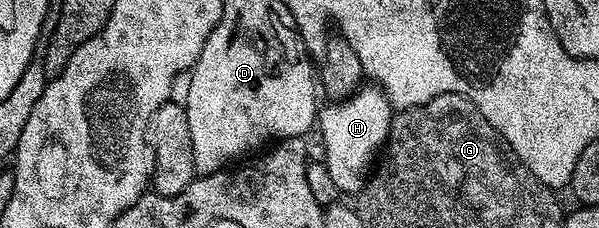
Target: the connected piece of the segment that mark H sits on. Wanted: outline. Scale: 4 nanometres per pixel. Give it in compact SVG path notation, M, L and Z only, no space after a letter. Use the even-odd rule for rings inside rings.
M361 86L343 102L332 102L318 112L318 132L324 139L322 163L330 170L337 193L359 194L374 168L374 157L388 142L394 105L376 86ZM372 155L373 160L372 160Z

